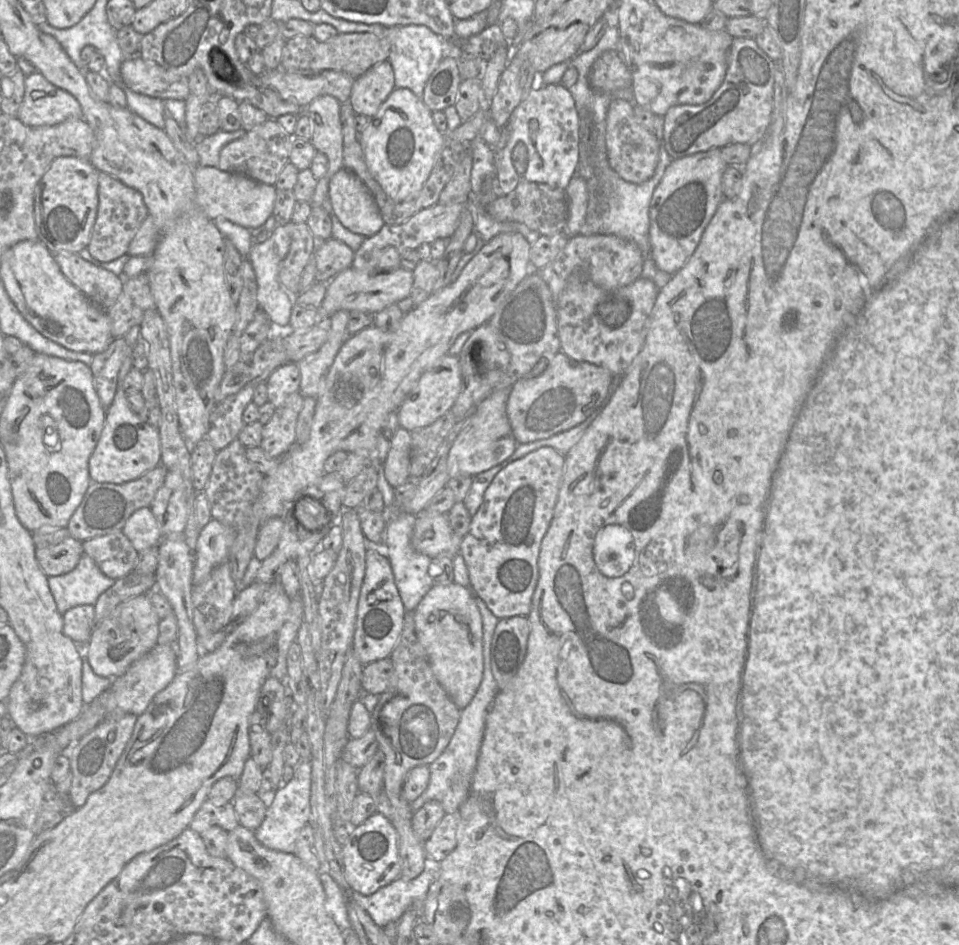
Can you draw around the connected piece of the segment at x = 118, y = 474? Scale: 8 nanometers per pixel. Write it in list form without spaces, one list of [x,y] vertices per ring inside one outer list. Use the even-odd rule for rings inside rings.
[[[133,326],[124,336],[128,344],[118,374],[118,384],[112,404],[106,409],[106,417],[99,441],[89,459],[89,475],[92,482],[123,484],[135,480],[161,464],[161,445],[158,427],[144,423],[137,413],[129,408],[123,382],[134,367],[132,350],[141,338],[140,326]]]

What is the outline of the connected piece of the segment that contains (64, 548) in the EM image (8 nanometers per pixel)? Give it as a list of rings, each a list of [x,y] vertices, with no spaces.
[[[68,537],[57,545],[36,548],[35,556],[48,577],[66,574],[77,566],[83,556],[83,542]]]

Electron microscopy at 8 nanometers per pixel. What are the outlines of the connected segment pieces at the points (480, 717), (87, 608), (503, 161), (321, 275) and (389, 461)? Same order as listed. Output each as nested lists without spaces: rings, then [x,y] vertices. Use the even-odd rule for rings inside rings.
[[[475,595],[476,605],[482,618],[483,628],[483,676],[471,702],[461,709],[461,717],[455,732],[442,754],[428,767],[430,769],[430,780],[426,790],[414,801],[409,803],[412,810],[416,811],[426,803],[436,800],[440,802],[447,814],[457,812],[459,805],[467,796],[469,787],[469,774],[473,771],[476,756],[479,754],[484,736],[487,714],[492,706],[499,687],[494,679],[491,670],[490,652],[493,633],[499,619],[489,610],[485,602]]]
[[[79,605],[63,615],[63,631],[74,643],[88,643],[96,625],[93,605]]]
[[[560,82],[532,87],[515,108],[508,123],[509,137],[505,146],[495,152],[496,183],[493,190],[498,197],[506,196],[520,182],[539,182],[550,187],[565,189],[580,166],[580,118],[569,89]]]
[[[335,239],[319,241],[313,254],[316,262],[316,281],[329,282],[339,272],[352,267],[354,251]]]
[[[398,427],[391,439],[387,457],[383,462],[384,476],[388,483],[397,488],[410,476],[411,432]]]

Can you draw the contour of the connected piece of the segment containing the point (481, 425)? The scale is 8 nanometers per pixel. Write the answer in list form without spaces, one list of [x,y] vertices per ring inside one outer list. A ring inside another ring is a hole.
[[[511,387],[498,390],[481,401],[457,435],[448,454],[447,469],[451,478],[459,475],[475,476],[509,458],[516,447],[516,441],[506,412]]]

